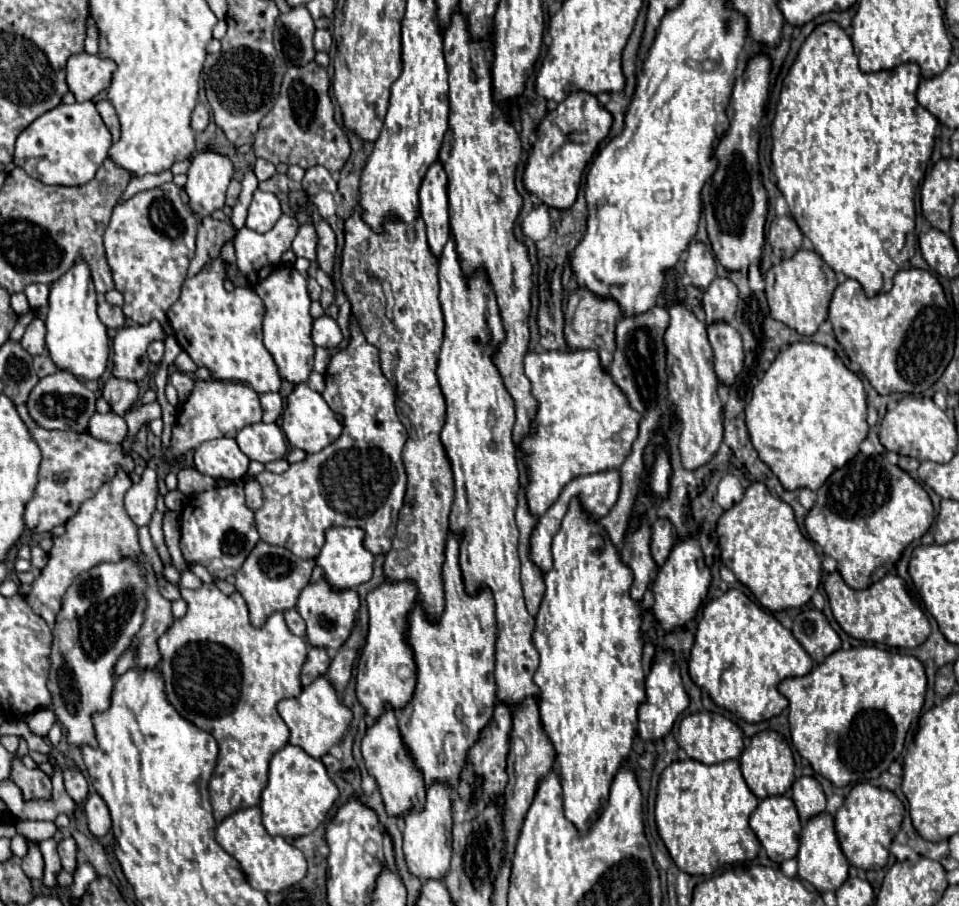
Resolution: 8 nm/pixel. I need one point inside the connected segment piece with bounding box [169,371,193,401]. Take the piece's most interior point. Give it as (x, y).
(182, 381)

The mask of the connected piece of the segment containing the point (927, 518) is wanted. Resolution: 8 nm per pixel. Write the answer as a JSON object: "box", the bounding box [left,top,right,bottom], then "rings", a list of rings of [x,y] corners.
{"box":[805,453,933,589],"rings":[[[859,453],[845,467],[837,469],[823,483],[823,487],[817,489],[817,501],[805,517],[805,529],[807,535],[821,545],[823,553],[837,561],[837,571],[843,575],[849,587],[867,589],[893,569],[903,549],[911,541],[923,537],[925,531],[931,527],[931,521],[933,521],[933,503],[927,491],[915,479],[911,479],[907,471],[903,471],[897,465],[891,465],[881,455],[867,457]]]}

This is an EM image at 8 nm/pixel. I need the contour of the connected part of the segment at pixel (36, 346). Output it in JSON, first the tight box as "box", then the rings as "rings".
{"box":[21,317,47,355],"rings":[[[33,317],[33,321],[25,329],[21,345],[31,355],[45,355],[47,353],[47,347],[45,347],[45,323],[43,323],[43,319]]]}

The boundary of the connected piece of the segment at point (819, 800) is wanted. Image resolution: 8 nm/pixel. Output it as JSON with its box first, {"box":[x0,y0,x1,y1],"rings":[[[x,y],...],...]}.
{"box":[793,777,825,823],"rings":[[[801,777],[793,783],[793,801],[803,823],[825,811],[825,793],[815,777]]]}

